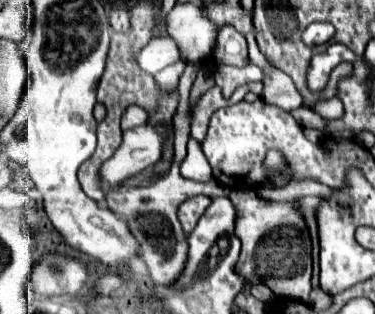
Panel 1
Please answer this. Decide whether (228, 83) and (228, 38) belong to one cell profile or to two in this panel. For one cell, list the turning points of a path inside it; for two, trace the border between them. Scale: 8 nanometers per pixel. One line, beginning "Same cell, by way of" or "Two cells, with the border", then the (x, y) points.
Two cells, with the border (217, 65), (226, 64), (234, 67), (247, 67), (250, 63)

